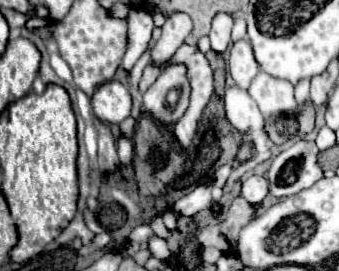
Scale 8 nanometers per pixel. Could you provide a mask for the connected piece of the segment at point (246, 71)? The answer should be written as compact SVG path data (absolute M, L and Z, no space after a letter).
M244 37L230 47L230 57L228 57L228 71L234 79L234 83L242 89L248 89L250 81L258 73L258 61L254 59L254 51L250 47L250 41Z

